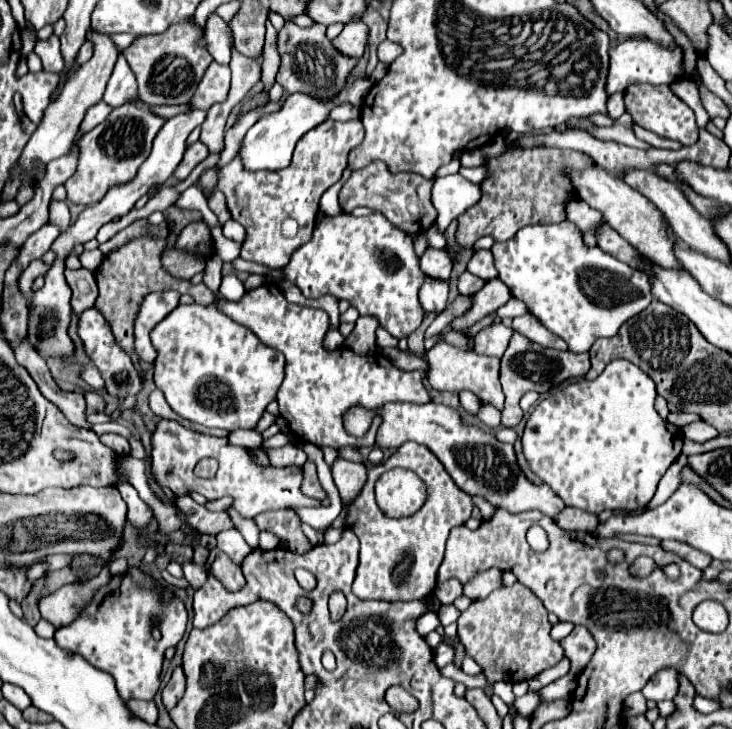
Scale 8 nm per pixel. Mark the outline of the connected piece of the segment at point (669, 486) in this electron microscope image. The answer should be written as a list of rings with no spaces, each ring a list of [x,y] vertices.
[[[681,454],[681,456],[677,458],[677,462],[671,464],[671,468],[669,468],[667,474],[661,478],[661,482],[659,482],[659,486],[657,486],[657,492],[655,492],[655,496],[651,498],[651,502],[645,506],[645,510],[651,510],[651,508],[663,504],[663,502],[679,488],[679,472],[681,472],[681,468],[685,466],[685,458],[687,458],[687,456]]]

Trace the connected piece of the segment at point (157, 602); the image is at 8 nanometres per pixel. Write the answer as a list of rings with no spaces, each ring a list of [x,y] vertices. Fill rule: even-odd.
[[[123,574],[111,576],[105,586],[97,588],[77,618],[55,632],[55,642],[59,648],[79,654],[95,668],[109,672],[125,702],[133,698],[153,700],[161,684],[163,654],[181,642],[187,622],[187,608],[177,594],[163,600],[163,588],[141,588],[129,574]],[[153,626],[161,628],[163,638],[159,642],[151,636]]]

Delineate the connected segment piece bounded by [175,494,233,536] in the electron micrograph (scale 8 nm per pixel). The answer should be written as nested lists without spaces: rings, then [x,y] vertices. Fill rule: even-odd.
[[[189,494],[177,498],[177,508],[185,514],[185,520],[197,528],[201,534],[211,534],[217,536],[223,530],[233,528],[233,522],[227,512],[211,512],[205,506],[197,504]]]

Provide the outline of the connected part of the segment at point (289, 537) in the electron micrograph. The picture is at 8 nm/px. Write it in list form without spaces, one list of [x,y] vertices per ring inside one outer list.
[[[289,508],[287,510],[265,512],[265,514],[257,516],[255,522],[259,524],[261,530],[271,530],[283,542],[287,542],[291,552],[305,554],[305,552],[309,552],[313,548],[311,542],[301,532],[301,520],[299,520],[299,516],[293,510],[289,510]]]

